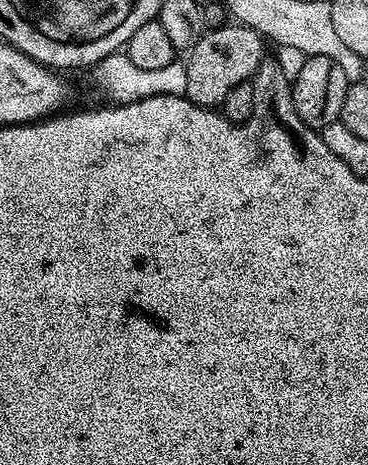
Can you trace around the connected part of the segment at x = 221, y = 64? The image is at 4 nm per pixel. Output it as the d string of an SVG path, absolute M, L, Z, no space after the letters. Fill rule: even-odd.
M242 25L217 27L206 30L200 41L187 52L187 89L184 98L201 107L216 108L235 89L235 85L247 83L266 58L266 40L258 31Z

